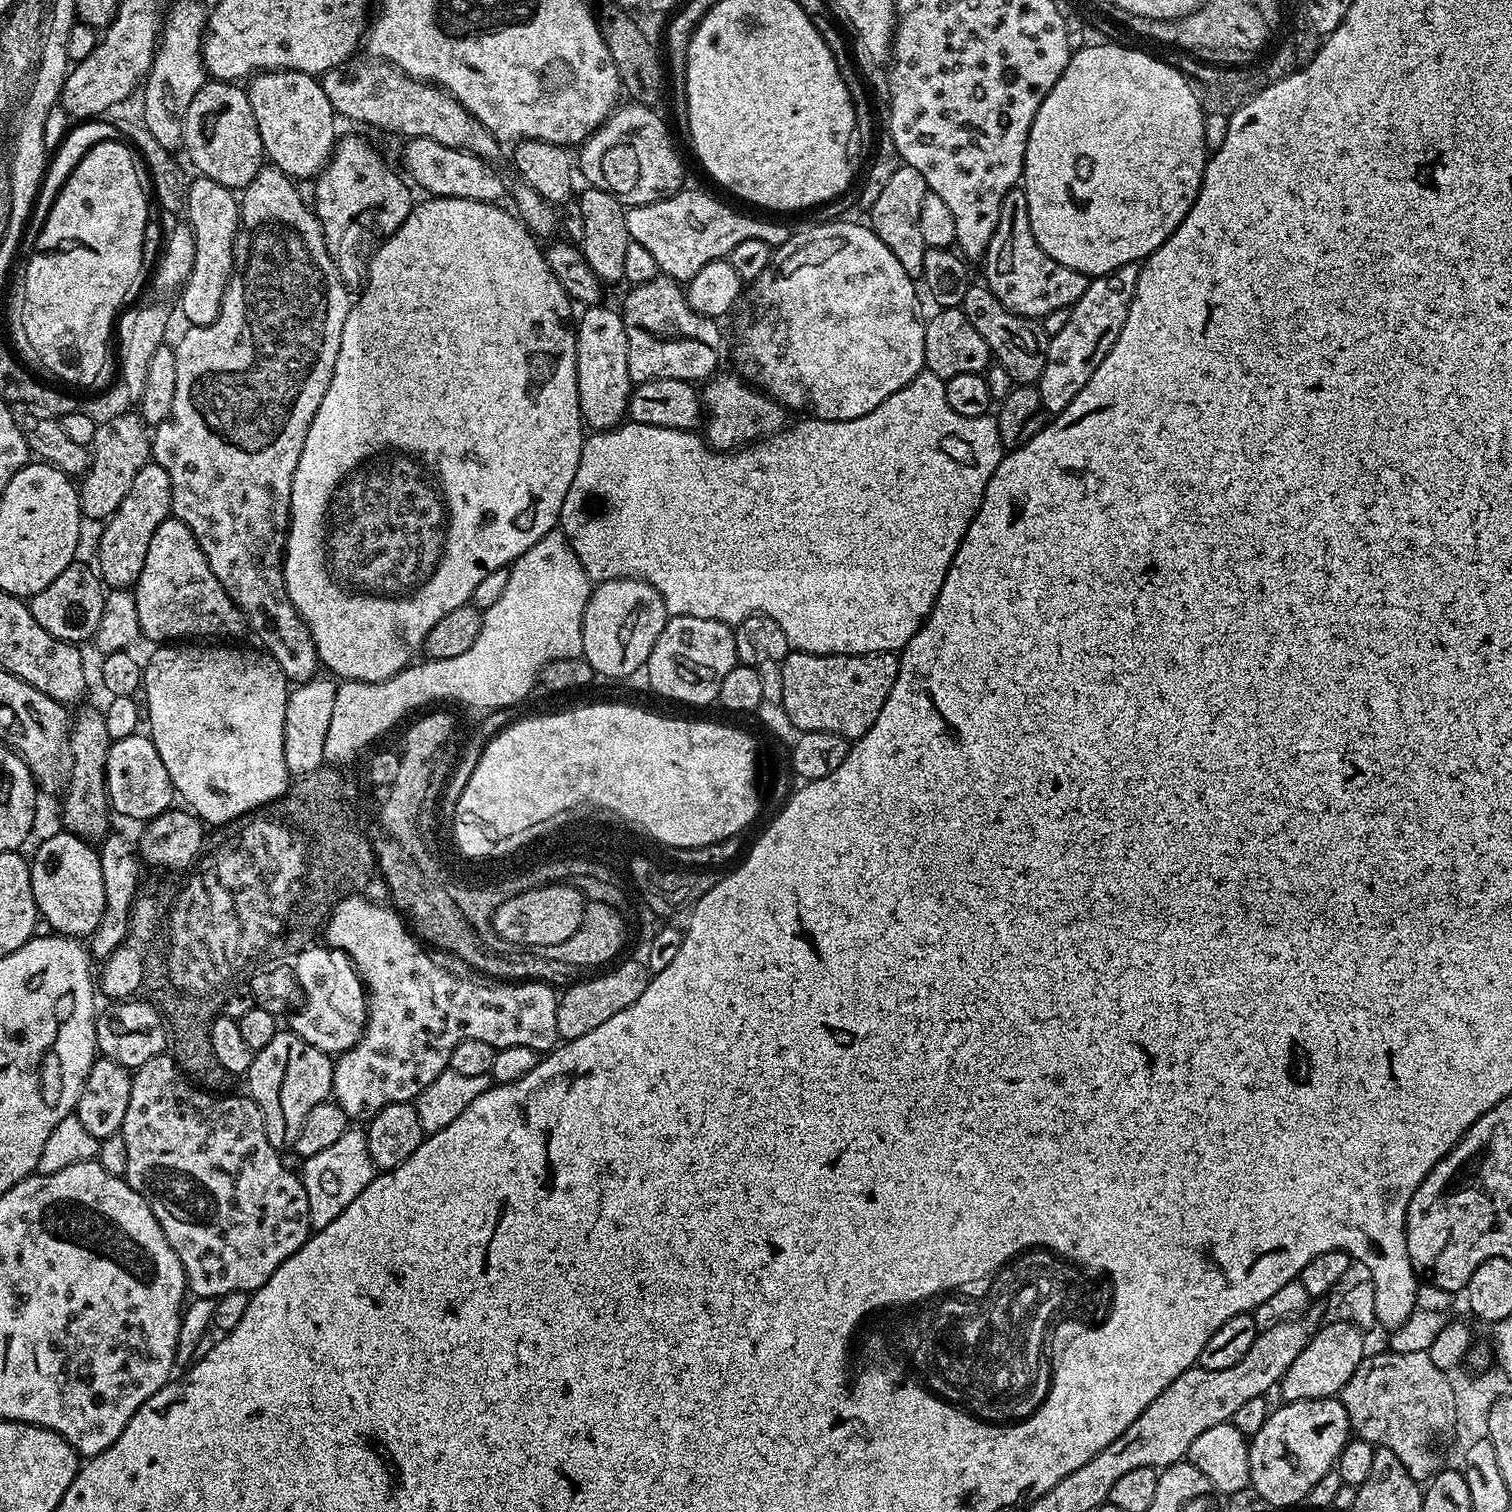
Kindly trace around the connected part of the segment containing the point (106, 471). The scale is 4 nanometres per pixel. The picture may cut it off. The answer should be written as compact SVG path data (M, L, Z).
M139 411L120 412L109 420L101 419L94 430L90 445L90 459L84 475L79 477L80 511L92 520L107 521L122 506L130 485L138 475L138 470L150 462L152 441L149 425L144 423Z

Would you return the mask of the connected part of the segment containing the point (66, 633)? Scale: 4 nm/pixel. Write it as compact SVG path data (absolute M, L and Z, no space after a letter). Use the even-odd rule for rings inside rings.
M73 562L46 586L46 590L38 590L28 601L28 609L34 614L34 622L59 640L67 640L69 644L76 646L79 640L91 641L98 630L102 619L103 604L106 595L105 585L99 575L92 572L81 562Z

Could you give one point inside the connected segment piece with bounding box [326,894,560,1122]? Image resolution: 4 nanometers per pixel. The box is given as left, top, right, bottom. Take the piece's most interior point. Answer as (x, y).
(418, 1011)

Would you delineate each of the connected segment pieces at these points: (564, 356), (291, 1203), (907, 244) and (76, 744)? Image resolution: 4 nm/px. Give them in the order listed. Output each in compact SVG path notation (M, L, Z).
M433 196L424 198L417 203L412 213L402 222L402 226L394 235L387 237L371 253L368 260L368 275L363 285L360 297L355 297L354 303L346 314L346 322L342 326L342 342L338 346L338 362L334 362L334 374L330 378L330 386L326 390L326 398L322 398L322 406L318 406L318 414L314 414L314 422L310 422L310 430L306 434L306 446L302 446L302 458L298 462L298 470L294 470L294 482L290 490L290 522L288 523L288 545L284 547L284 585L288 591L290 602L297 614L306 622L316 643L316 653L321 665L329 668L333 677L340 680L361 680L377 684L389 680L404 668L409 667L417 659L418 653L424 647L424 640L434 628L438 618L446 618L450 610L458 610L458 606L469 603L474 594L474 586L486 578L486 574L494 574L494 570L508 568L538 538L553 531L560 523L562 502L566 502L566 490L570 490L570 482L574 482L574 474L578 474L578 458L582 458L582 446L586 439L586 425L580 416L578 402L578 378L576 377L576 330L574 327L573 301L564 287L554 278L550 266L546 262L542 248L539 248L537 237L529 232L519 216L508 212L499 203L478 202L466 198L450 198L449 196Z
M168 1054L150 1058L150 1062L146 1062L141 1068L137 1068L131 1073L131 1078L130 1106L126 1106L126 1118L120 1127L120 1132L126 1142L124 1176L128 1185L134 1190L138 1190L138 1194L142 1194L142 1198L146 1198L154 1218L158 1218L158 1222L166 1234L166 1242L170 1242L174 1254L178 1254L178 1258L184 1267L187 1291L196 1298L219 1298L231 1292L249 1294L255 1292L256 1289L266 1283L270 1274L274 1274L274 1270L278 1270L278 1266L282 1266L282 1262L286 1262L286 1258L290 1258L290 1254L297 1252L308 1241L310 1235L308 1223L310 1202L306 1198L303 1179L297 1173L295 1176L280 1161L281 1153L277 1148L270 1146L270 1138L266 1138L266 1126L262 1118L262 1110L252 1101L251 1096L247 1094L241 1094L241 1096L213 1094L211 1091L197 1086L192 1080L182 1075L181 1070L176 1067L176 1061Z
M901 163L900 168L891 175L890 182L883 187L882 194L870 211L872 232L878 234L878 238L882 238L886 246L890 246L894 258L902 262L902 270L906 270L906 274L913 278L922 277L922 258L926 245L922 230L918 230L918 210L927 192L928 187L922 174L918 174L918 170L914 170L910 165Z
M88 708L85 712L75 713L70 724L68 733L67 755L72 756L72 769L66 772L66 788L68 793L64 796L64 824L63 827L69 832L75 832L77 836L83 838L103 837L109 831L108 816L110 817L110 805L108 803L108 787L104 781L104 767L108 757L109 738L106 734L106 722L103 711Z

